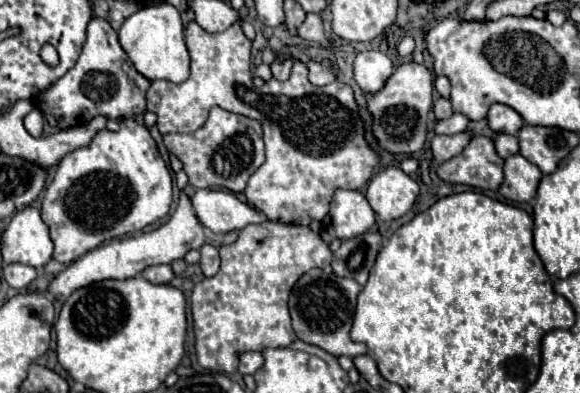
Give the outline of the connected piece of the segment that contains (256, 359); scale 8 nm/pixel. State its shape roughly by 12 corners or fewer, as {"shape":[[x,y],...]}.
{"shape":[[243,352],[239,372],[255,374],[263,366],[261,352]]}

